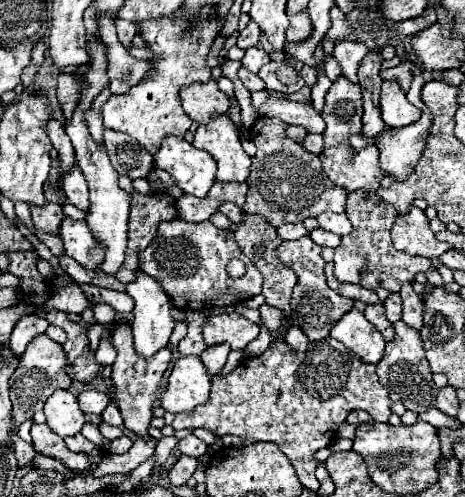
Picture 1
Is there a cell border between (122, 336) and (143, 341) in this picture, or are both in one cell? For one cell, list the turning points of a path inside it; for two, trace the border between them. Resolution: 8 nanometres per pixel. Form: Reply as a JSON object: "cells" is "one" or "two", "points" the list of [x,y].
{"cells":"two","points":[[131,325],[136,354],[144,358],[151,358],[154,354],[159,353],[162,348],[169,347]]}

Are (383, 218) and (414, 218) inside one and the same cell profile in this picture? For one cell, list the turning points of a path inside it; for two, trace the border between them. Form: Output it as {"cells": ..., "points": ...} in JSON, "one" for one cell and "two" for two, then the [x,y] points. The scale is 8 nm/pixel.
{"cells":"two","points":[[399,214],[391,229],[392,246],[398,252],[404,252],[404,254],[409,254],[410,256],[425,256],[431,259]]}

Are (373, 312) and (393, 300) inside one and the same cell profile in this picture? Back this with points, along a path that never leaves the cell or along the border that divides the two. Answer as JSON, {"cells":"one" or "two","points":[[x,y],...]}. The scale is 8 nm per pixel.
{"cells":"two","points":[[383,304],[386,311],[386,316],[393,325]]}

